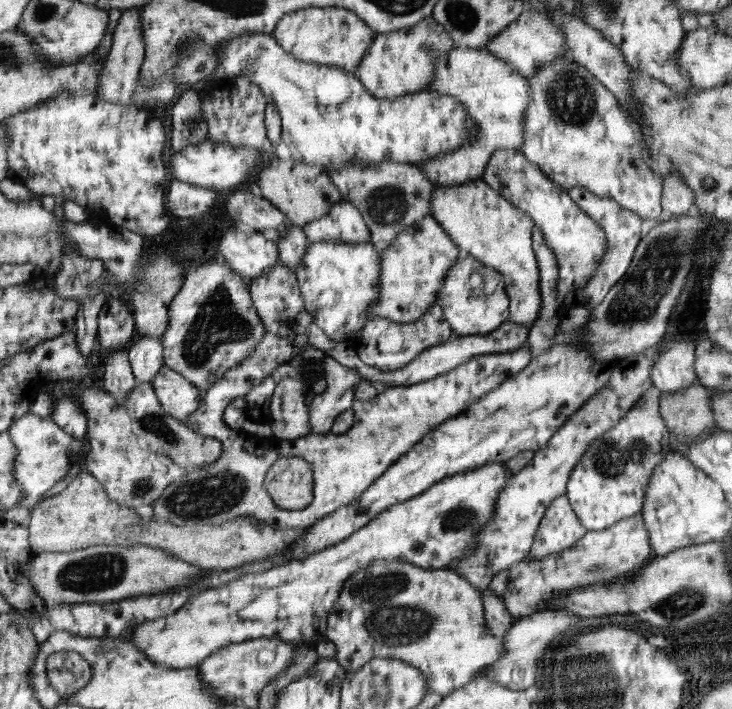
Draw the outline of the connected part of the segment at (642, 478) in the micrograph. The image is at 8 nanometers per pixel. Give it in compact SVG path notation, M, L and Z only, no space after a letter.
M652 385L609 433L594 440L574 468L565 495L577 517L591 531L605 531L641 512L654 467L672 451L670 433L660 414L661 393Z

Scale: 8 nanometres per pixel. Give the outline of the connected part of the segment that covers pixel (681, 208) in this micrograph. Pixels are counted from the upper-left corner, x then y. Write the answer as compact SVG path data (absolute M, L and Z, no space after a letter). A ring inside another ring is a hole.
M673 171L662 183L661 210L671 212L673 217L688 213L693 207L694 192L682 183Z

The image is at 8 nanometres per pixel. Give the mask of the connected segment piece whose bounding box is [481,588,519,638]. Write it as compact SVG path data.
M486 588L481 594L484 596L484 624L488 625L492 634L503 638L518 623L519 617L510 614L505 599L500 598L500 594L494 594L494 590Z

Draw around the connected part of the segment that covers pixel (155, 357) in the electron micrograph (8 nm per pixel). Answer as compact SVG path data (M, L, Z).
M136 336L135 342L127 349L137 382L152 382L165 366L164 344L159 338Z

